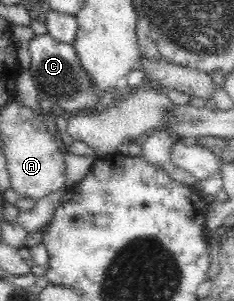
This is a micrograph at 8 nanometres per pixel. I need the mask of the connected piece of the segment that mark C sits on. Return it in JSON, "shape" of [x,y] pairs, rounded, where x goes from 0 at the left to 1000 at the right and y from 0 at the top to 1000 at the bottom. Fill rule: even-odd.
{"shape":[[[197,110],[141,116],[120,143],[103,146],[103,156],[124,173],[132,206],[120,233],[137,249],[150,292],[158,292],[167,329],[209,329],[248,369],[278,379],[363,372],[372,359],[389,362],[415,346],[436,306],[402,292],[402,279],[346,226],[308,146],[244,140]]]}

